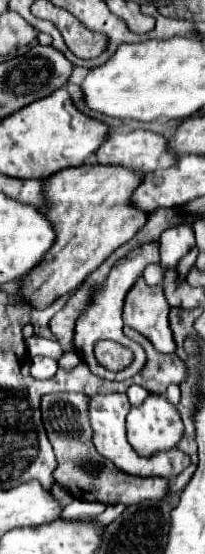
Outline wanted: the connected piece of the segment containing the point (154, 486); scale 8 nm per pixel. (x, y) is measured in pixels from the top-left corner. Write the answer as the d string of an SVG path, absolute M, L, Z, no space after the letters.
M51 393L41 399L41 415L47 429L47 437L57 455L57 471L55 477L63 483L75 499L81 501L99 501L105 505L123 503L131 505L133 501L143 499L165 499L169 481L163 477L135 477L113 465L113 461L105 459L93 443L93 429L89 421L89 399L81 393Z

